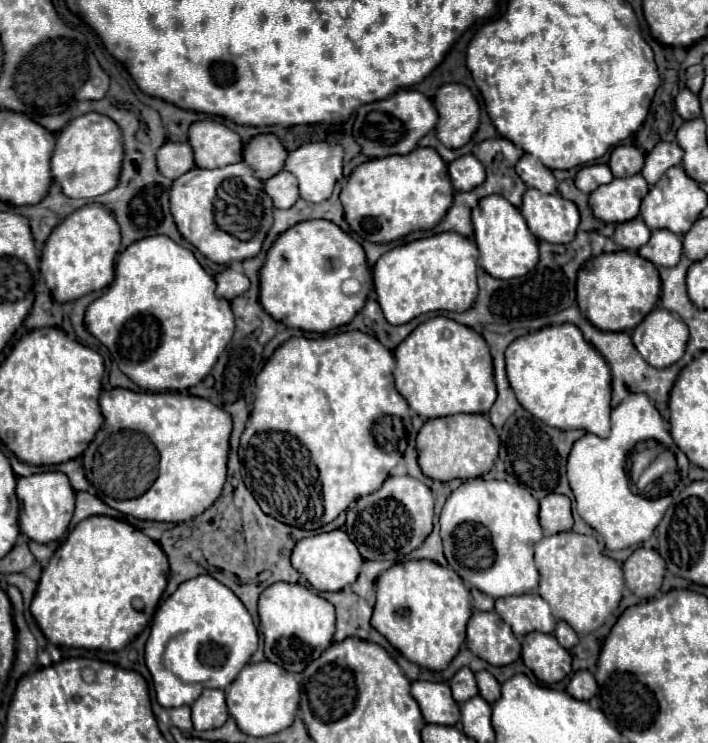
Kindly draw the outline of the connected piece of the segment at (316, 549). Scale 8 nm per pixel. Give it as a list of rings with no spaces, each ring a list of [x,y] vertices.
[[[335,529],[329,533],[319,533],[307,539],[301,539],[291,555],[291,565],[319,591],[341,591],[343,587],[355,583],[363,557],[359,555],[357,547],[349,539],[343,529]]]

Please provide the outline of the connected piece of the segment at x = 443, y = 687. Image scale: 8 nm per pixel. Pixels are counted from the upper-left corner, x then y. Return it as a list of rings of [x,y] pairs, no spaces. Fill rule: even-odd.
[[[413,681],[411,695],[419,703],[421,713],[427,723],[455,725],[459,721],[459,705],[451,697],[451,689],[447,683],[433,681]]]

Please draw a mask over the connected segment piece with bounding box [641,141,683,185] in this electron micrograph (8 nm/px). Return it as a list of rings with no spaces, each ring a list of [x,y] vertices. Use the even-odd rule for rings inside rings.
[[[659,141],[651,153],[645,157],[645,167],[641,175],[649,181],[649,185],[655,185],[661,179],[661,173],[665,173],[673,165],[681,165],[683,149],[677,143]]]

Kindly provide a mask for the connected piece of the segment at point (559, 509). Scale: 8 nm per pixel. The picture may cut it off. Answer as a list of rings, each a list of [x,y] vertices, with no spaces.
[[[549,493],[539,501],[539,523],[545,535],[571,531],[573,515],[571,515],[571,501],[565,495]]]

